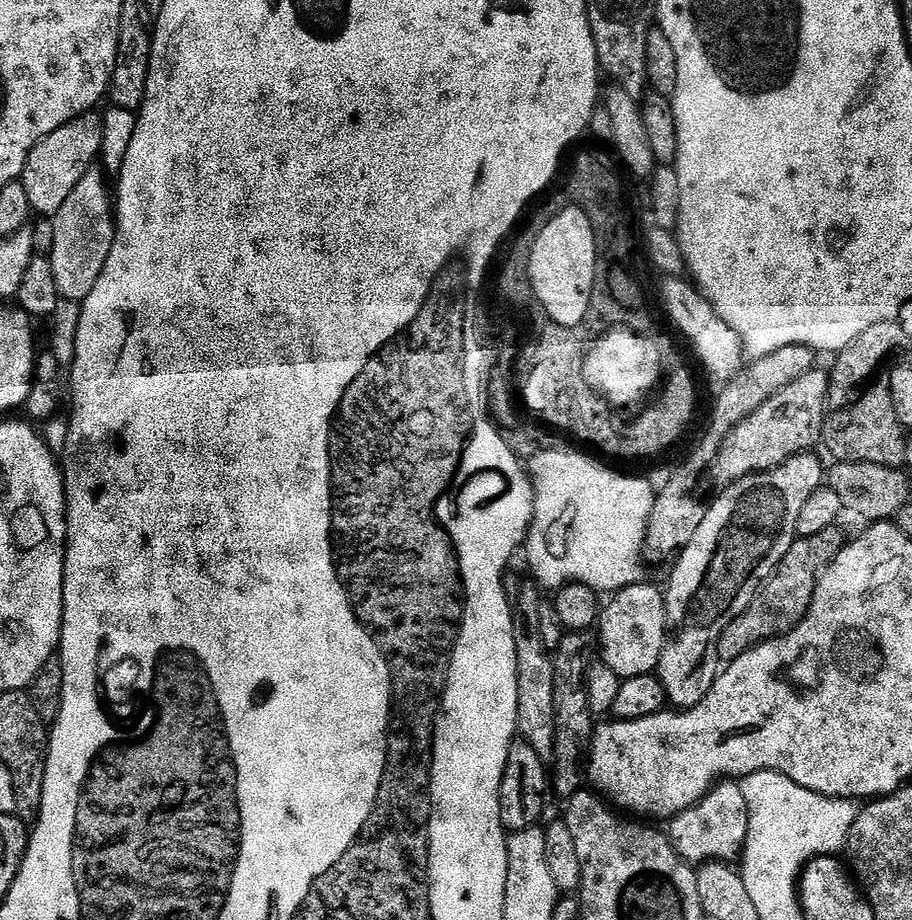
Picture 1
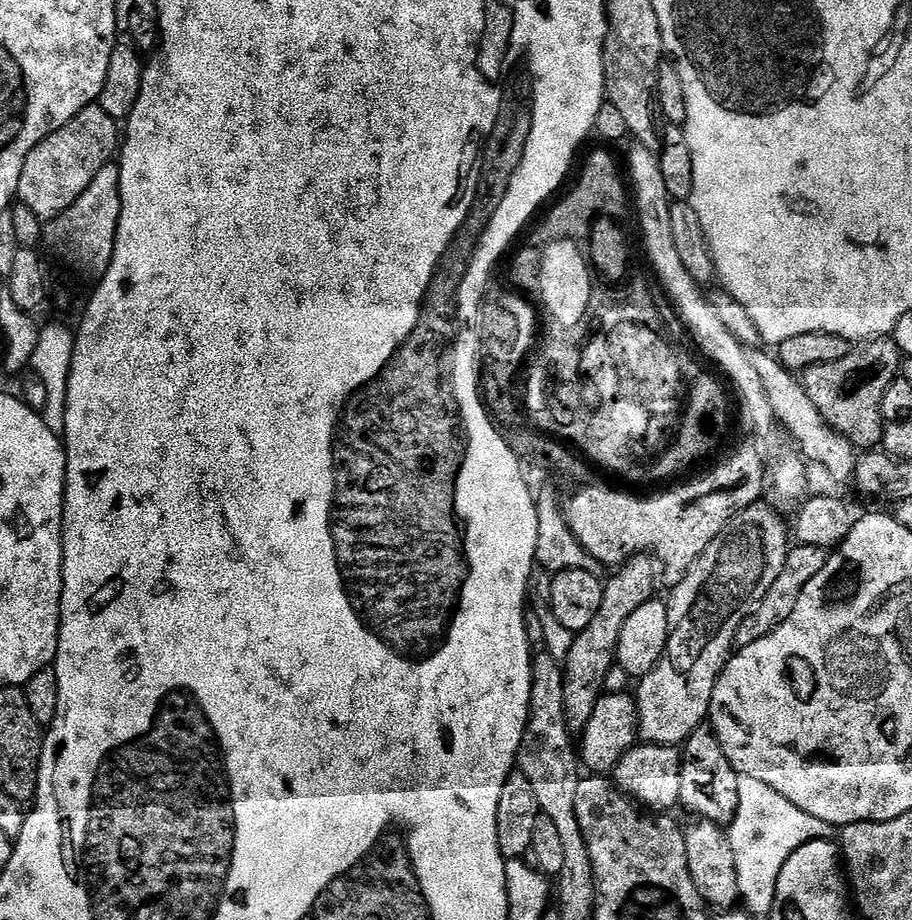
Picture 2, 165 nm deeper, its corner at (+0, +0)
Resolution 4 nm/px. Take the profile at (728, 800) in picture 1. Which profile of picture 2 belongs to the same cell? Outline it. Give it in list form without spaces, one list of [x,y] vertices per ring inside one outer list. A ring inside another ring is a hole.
[[[696,727],[682,745],[678,756],[678,804],[693,817],[713,820],[718,825],[731,821],[736,807],[736,777],[730,758],[722,750],[711,727]]]

